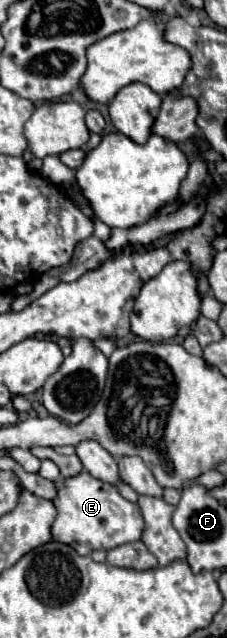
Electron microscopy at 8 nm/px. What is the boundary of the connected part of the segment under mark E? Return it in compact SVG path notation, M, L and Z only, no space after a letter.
M83 471L77 477L63 479L57 485L57 519L53 523L53 539L71 545L79 555L89 555L93 549L109 551L113 547L139 541L143 535L143 515L137 503L131 503L119 495L119 491L101 479L95 479L91 473Z

